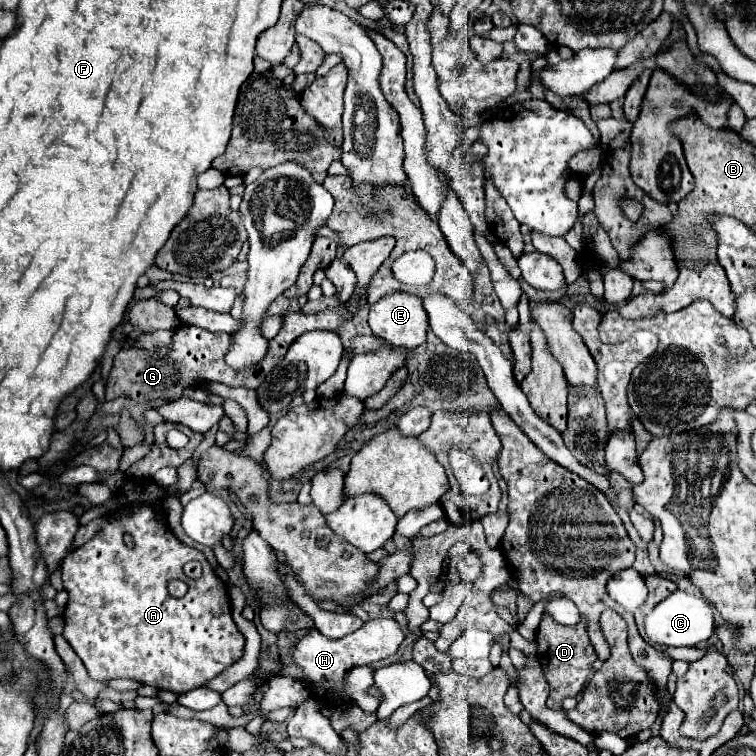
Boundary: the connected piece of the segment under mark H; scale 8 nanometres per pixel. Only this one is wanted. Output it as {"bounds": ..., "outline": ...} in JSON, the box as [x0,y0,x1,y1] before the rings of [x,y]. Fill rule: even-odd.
{"bounds":[293,618,405,702],"outline":[[[393,618],[369,620],[359,630],[355,630],[339,640],[325,638],[315,628],[311,628],[311,634],[307,634],[301,642],[297,642],[297,646],[293,650],[293,660],[303,668],[305,680],[313,686],[313,690],[319,698],[337,702],[339,700],[337,688],[343,686],[343,678],[351,668],[371,664],[371,662],[391,656],[403,642],[403,638],[405,638],[405,632],[399,628],[399,624]]]}

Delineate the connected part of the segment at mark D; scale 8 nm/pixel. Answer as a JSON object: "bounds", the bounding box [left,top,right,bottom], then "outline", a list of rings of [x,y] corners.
{"bounds":[537,614,597,710],"outline":[[[543,614],[541,618],[541,624],[537,628],[537,644],[539,644],[539,660],[543,664],[547,682],[551,686],[551,694],[547,702],[549,702],[549,708],[559,710],[565,698],[577,696],[583,690],[587,676],[591,674],[591,664],[597,660],[597,654],[587,638],[583,620],[575,626],[563,626],[555,622],[555,618],[549,614]]]}

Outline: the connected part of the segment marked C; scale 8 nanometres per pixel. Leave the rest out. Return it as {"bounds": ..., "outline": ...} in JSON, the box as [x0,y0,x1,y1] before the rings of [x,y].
{"bounds":[645,590,715,646],"outline":[[[675,590],[645,616],[645,634],[653,646],[695,646],[715,632],[715,608],[705,598]]]}

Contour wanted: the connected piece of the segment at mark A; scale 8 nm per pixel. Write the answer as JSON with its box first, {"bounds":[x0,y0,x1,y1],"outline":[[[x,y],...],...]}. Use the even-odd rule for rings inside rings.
{"bounds":[61,476,245,694],"outline":[[[127,476],[123,486],[115,494],[117,508],[113,516],[109,516],[109,522],[105,522],[87,544],[73,550],[61,562],[63,584],[69,594],[69,602],[63,614],[63,636],[71,644],[75,654],[83,660],[93,680],[109,682],[113,678],[131,678],[159,690],[171,690],[175,694],[205,686],[227,666],[235,664],[243,656],[245,648],[245,636],[237,630],[231,618],[227,586],[209,566],[203,552],[185,546],[165,524],[161,504],[165,500],[165,490],[155,480]],[[125,534],[133,538],[133,548],[125,546]],[[189,560],[201,562],[203,576],[199,580],[187,578],[183,574],[183,564]],[[169,580],[187,582],[187,594],[183,598],[169,596]]]}

